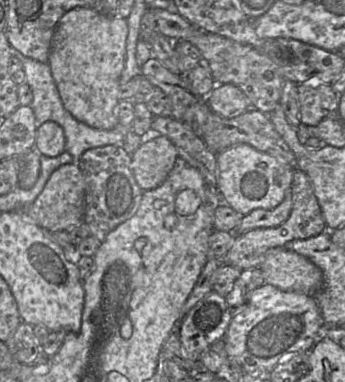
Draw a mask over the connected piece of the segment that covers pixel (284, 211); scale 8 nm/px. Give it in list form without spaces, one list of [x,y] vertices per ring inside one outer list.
[[[289,189],[284,200],[277,207],[273,209],[254,209],[244,215],[234,233],[240,235],[255,228],[277,227],[288,219],[292,207],[292,191]]]

